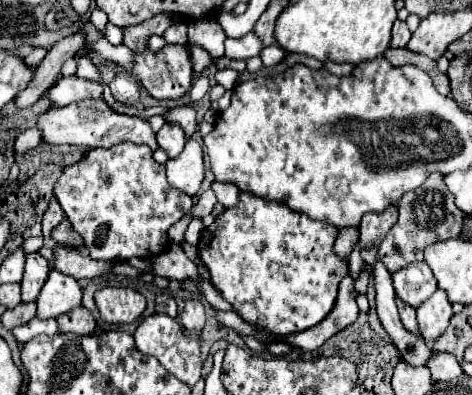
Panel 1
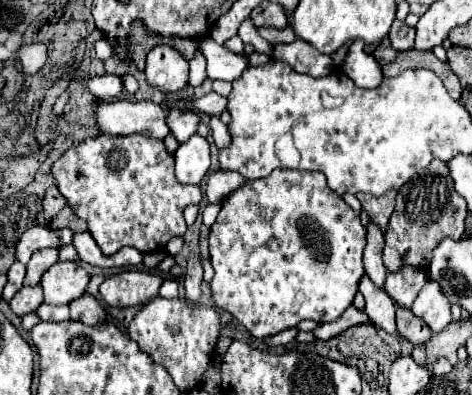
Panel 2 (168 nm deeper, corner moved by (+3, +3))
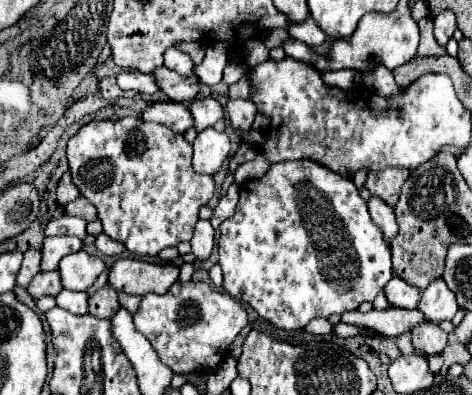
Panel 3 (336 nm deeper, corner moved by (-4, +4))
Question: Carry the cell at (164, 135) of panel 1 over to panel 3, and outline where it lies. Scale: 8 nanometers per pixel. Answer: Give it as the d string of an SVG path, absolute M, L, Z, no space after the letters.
M196 98L190 104L190 112L194 118L196 132L202 132L208 126L214 126L218 120L224 118L224 108L214 98Z

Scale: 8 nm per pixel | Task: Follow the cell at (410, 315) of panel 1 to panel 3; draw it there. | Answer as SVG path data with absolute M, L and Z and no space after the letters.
M420 322L412 328L412 344L422 354L440 354L448 342L448 334L432 322Z

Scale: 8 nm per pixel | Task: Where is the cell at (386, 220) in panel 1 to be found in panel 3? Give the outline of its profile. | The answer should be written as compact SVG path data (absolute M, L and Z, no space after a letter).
M384 170L384 174L368 174L366 178L366 190L370 196L382 198L390 208L396 208L400 198L400 186L406 182L408 170Z

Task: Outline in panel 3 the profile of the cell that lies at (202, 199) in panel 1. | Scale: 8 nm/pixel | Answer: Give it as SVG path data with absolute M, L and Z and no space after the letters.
M258 154L254 160L240 164L240 166L232 172L232 178L234 178L232 184L242 186L242 184L248 182L248 180L258 180L258 178L262 178L262 176L266 174L268 168L270 168L268 162L264 162L264 158Z

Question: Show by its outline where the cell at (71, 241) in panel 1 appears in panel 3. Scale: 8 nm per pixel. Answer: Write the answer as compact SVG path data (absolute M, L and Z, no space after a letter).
M78 196L74 202L70 202L68 206L64 206L64 212L70 214L70 216L84 218L86 222L96 220L96 208L86 198L82 198L82 196Z

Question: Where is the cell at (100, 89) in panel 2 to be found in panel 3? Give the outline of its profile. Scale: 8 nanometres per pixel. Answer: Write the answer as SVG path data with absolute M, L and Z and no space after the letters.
M124 70L118 74L118 86L122 90L134 90L140 94L156 94L158 86L152 74L144 74L138 70Z

